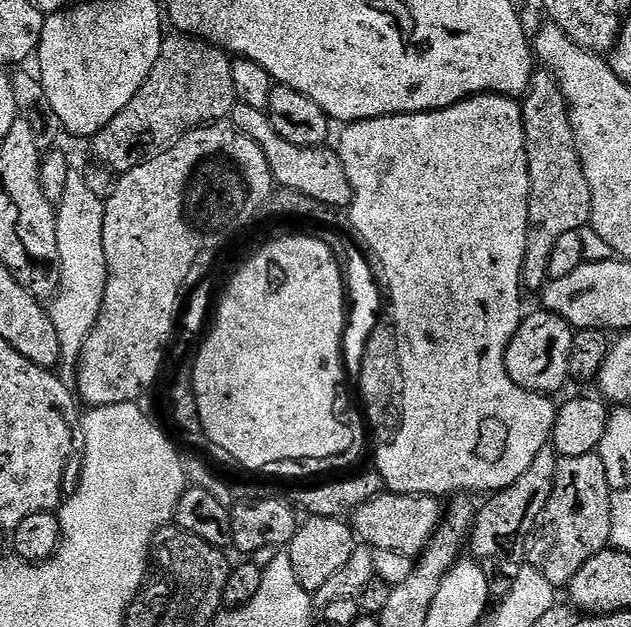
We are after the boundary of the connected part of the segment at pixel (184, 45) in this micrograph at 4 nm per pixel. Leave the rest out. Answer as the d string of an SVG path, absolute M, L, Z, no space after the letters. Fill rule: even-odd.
M167 35L160 54L140 90L92 138L94 156L103 169L114 174L131 172L151 156L167 149L188 132L222 122L234 109L232 60L223 49L196 36Z

